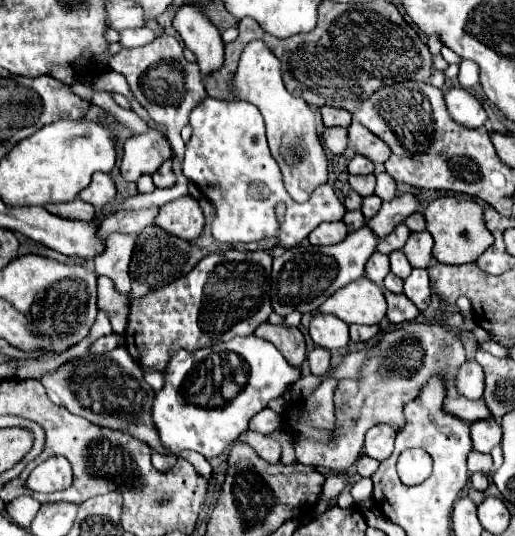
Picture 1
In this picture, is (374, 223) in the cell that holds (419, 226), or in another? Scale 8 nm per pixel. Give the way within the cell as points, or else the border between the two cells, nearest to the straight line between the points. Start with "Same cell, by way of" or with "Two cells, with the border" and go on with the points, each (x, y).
Two cells, with the border (403, 223), (407, 216), (411, 216), (413, 212), (421, 210)

